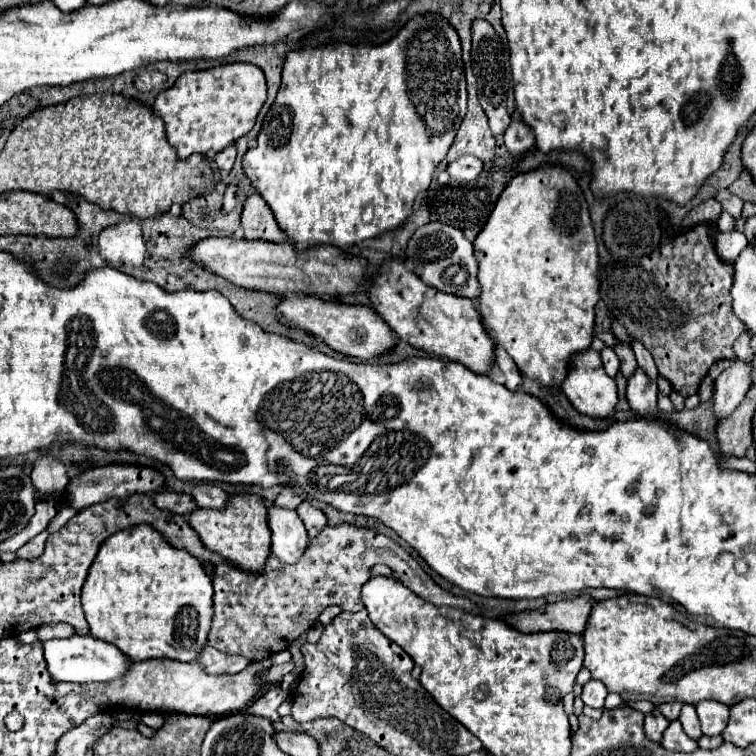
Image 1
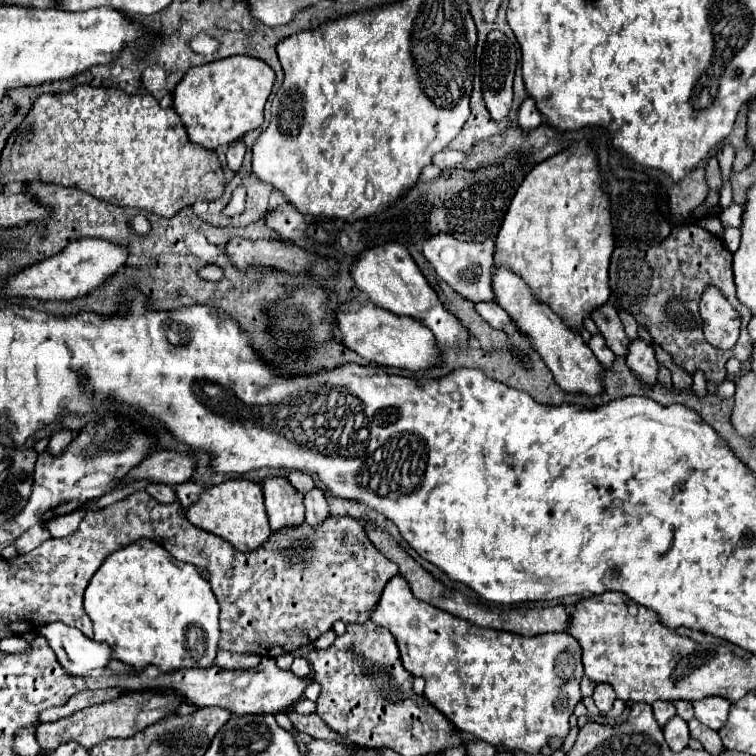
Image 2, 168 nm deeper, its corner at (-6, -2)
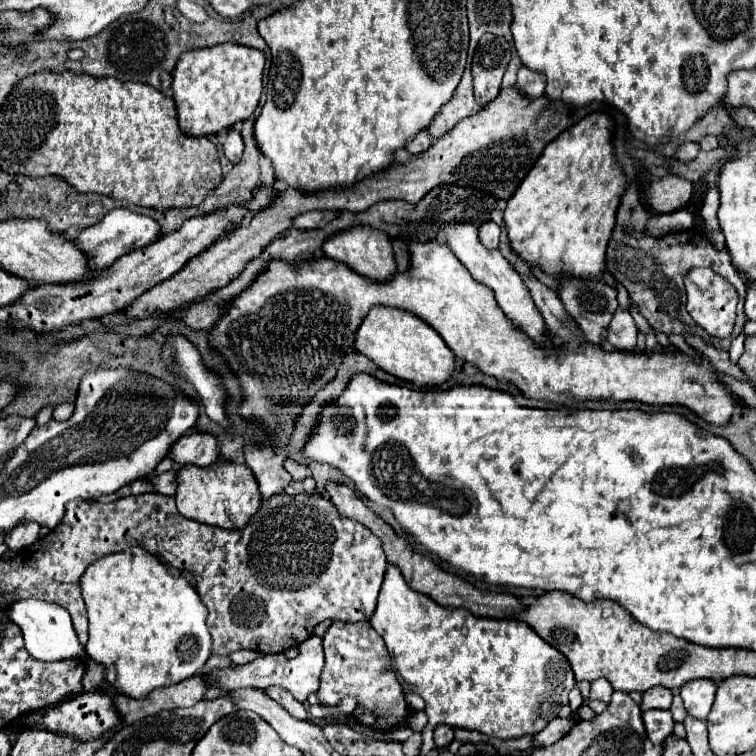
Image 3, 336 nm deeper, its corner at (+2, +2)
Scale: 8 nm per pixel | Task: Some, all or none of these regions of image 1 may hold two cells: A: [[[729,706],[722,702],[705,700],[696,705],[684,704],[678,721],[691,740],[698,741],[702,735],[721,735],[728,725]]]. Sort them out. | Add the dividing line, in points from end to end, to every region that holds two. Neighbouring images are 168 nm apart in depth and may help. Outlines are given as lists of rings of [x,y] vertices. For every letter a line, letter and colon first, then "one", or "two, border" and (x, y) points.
A: two, border (694, 705), (693, 707), (703, 734)

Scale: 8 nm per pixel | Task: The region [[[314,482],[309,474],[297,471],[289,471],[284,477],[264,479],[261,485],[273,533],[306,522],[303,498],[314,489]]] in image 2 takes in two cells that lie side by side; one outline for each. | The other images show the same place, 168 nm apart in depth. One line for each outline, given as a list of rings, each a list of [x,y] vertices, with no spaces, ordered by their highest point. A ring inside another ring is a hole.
[[[289,471],[289,473],[286,474],[286,477],[294,490],[300,492],[300,495],[308,494],[308,492],[315,487],[315,481],[309,474],[304,472]]]
[[[269,477],[262,485],[266,513],[272,532],[306,522],[304,495],[294,490],[287,477]]]

